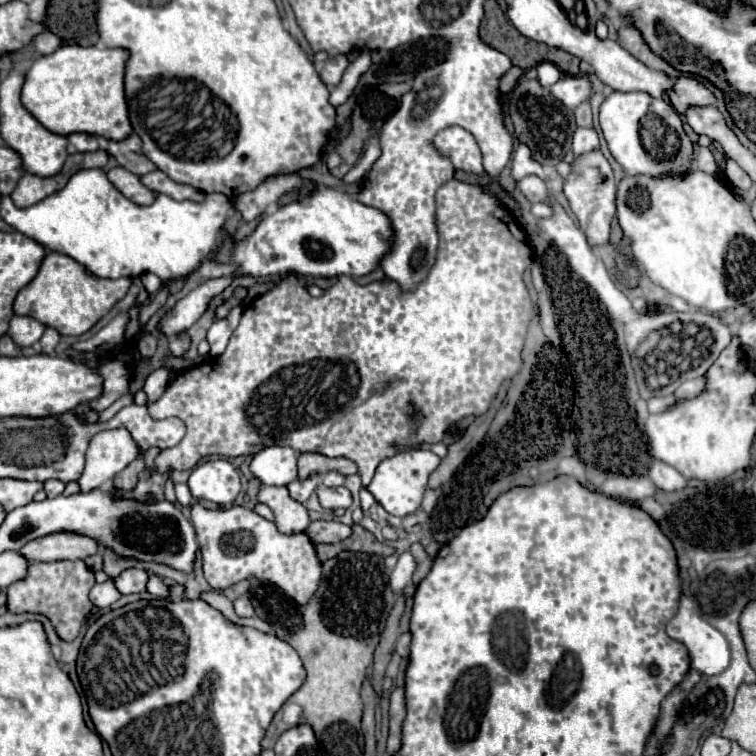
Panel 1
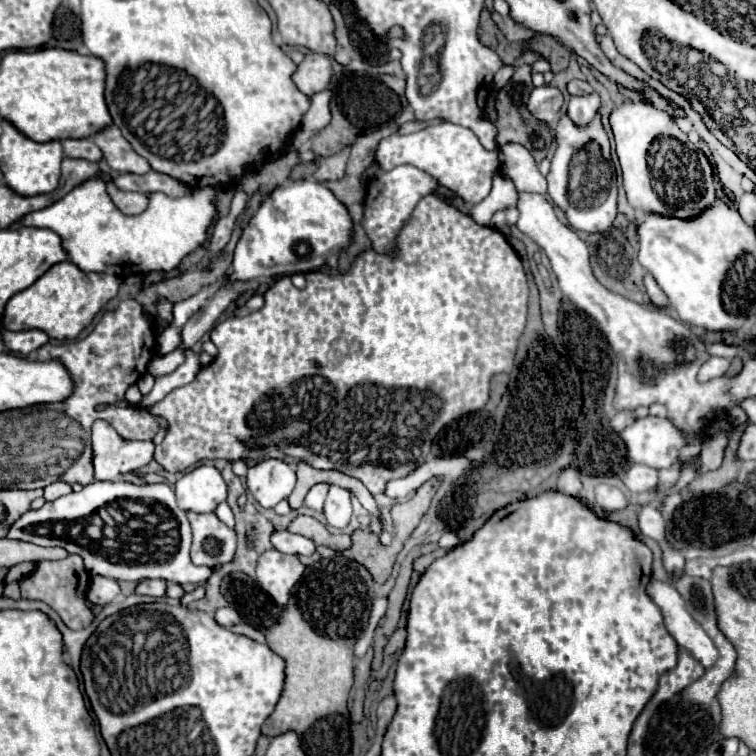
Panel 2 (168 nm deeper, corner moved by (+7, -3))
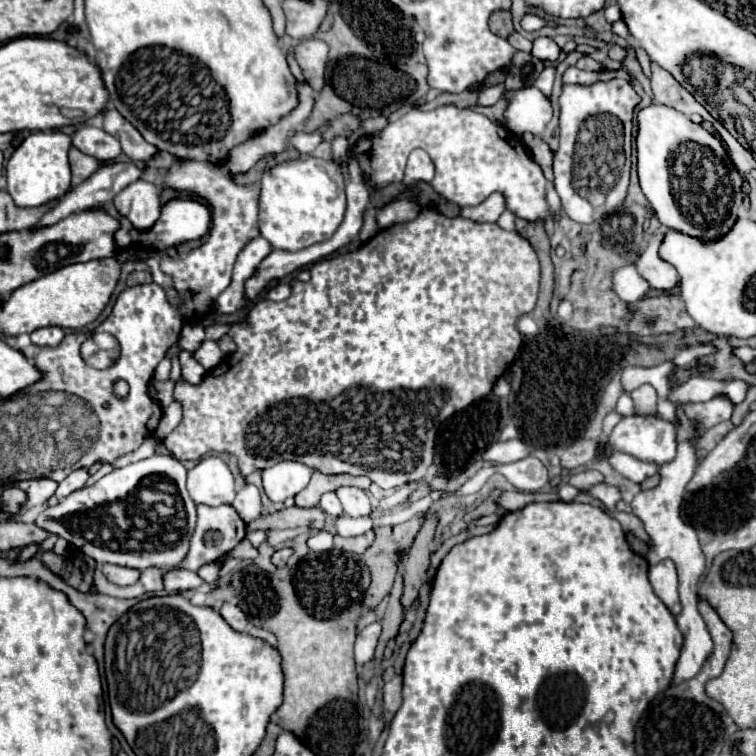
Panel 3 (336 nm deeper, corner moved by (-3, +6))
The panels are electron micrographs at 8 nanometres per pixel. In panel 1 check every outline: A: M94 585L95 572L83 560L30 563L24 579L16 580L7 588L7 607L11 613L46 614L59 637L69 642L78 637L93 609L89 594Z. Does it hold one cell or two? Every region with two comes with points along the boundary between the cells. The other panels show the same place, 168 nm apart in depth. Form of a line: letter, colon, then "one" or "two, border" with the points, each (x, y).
A: one

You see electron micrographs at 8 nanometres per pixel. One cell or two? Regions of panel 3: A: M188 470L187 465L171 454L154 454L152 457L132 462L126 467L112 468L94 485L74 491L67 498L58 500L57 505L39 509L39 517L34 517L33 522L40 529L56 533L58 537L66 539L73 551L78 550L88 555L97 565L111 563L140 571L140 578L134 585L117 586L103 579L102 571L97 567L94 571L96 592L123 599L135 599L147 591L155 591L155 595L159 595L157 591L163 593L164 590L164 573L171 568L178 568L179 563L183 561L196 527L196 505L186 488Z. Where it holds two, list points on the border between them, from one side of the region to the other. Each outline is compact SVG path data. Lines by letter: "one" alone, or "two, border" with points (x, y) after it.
A: two, border (165, 570), (162, 567), (151, 565), (140, 571)

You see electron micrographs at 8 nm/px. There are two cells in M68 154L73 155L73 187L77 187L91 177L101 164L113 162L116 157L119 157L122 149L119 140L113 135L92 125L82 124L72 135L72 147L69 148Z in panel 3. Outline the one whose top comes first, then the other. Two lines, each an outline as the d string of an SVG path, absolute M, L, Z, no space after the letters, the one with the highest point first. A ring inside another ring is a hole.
M82 124L72 135L72 146L95 157L101 164L113 162L122 154L121 144L113 135L92 125Z
M75 146L69 148L68 154L73 155L73 187L86 181L101 165L95 157L82 153Z

